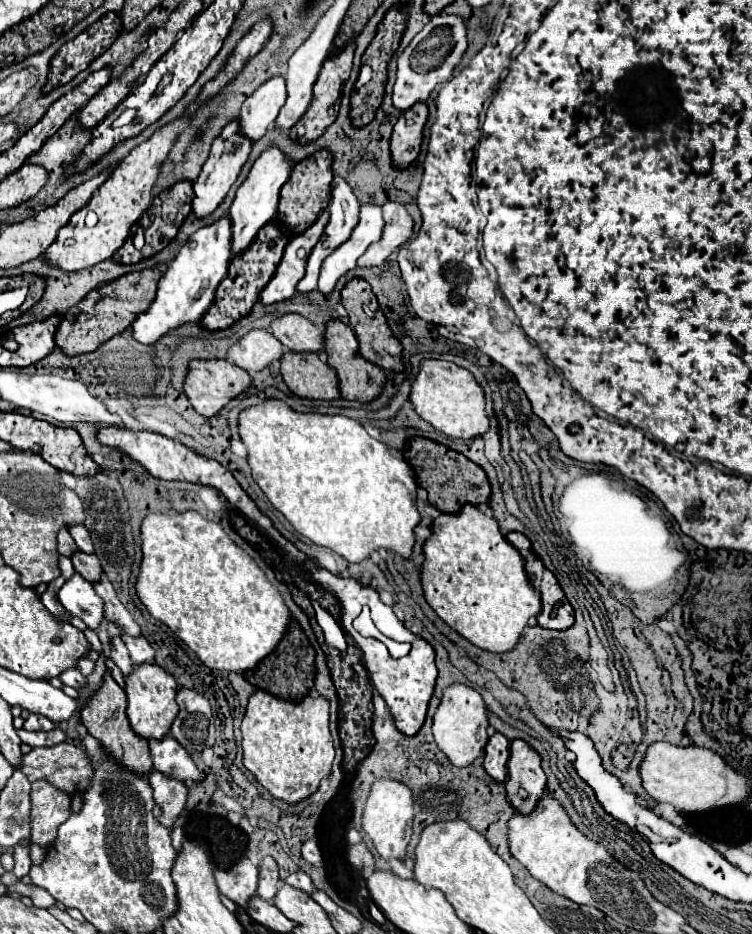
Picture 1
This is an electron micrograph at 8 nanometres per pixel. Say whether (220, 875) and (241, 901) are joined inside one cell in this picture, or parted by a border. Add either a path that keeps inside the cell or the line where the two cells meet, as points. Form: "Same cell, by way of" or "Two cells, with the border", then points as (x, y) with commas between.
Same cell, by way of (227, 890)

